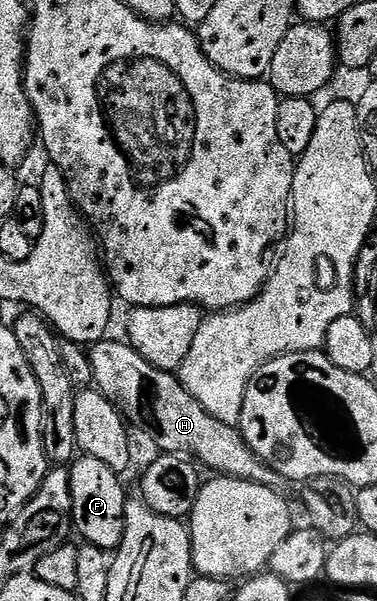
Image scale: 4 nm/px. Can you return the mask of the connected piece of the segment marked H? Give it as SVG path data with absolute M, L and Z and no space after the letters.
M108 341L94 342L87 347L95 389L115 404L133 427L149 430L157 451L191 456L201 467L209 466L220 476L250 480L263 486L277 485L278 475L249 448L239 429L210 416L173 371L159 370L127 341Z

